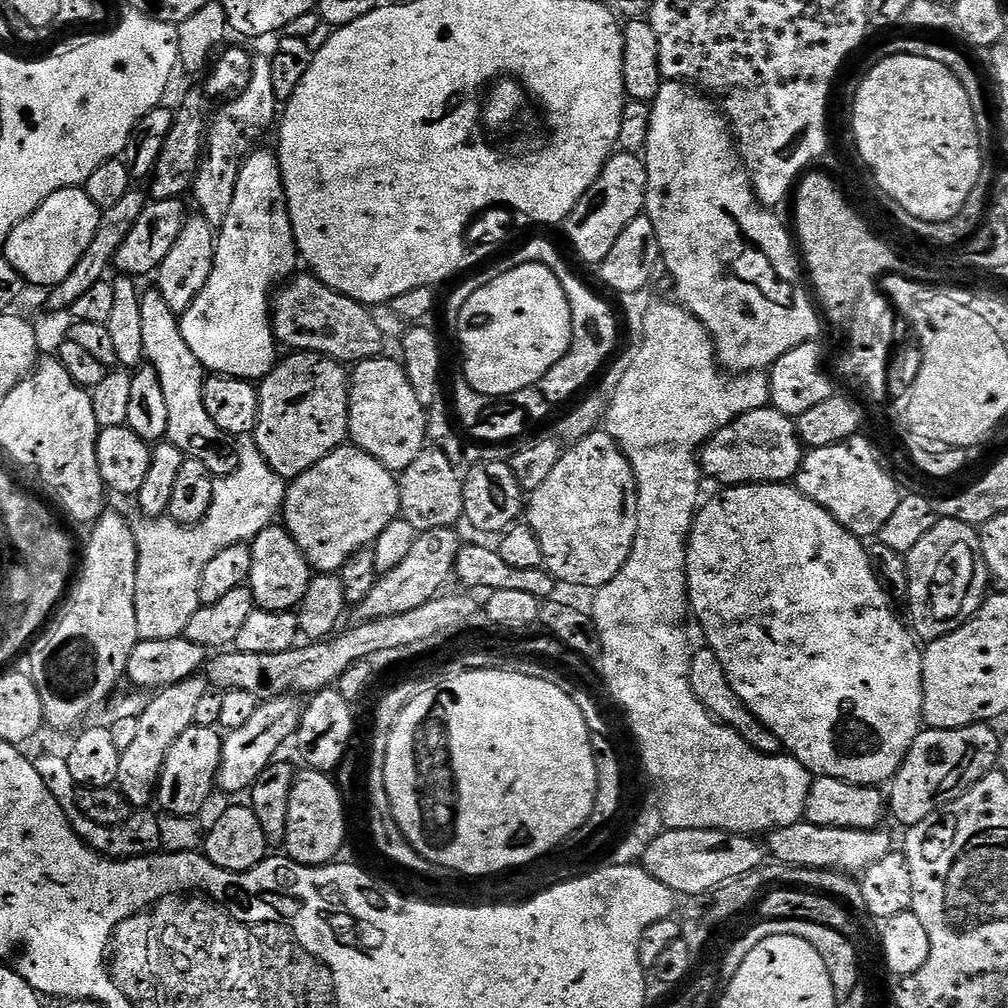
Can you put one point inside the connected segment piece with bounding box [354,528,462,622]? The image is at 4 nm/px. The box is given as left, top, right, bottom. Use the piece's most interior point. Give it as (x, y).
(416, 580)

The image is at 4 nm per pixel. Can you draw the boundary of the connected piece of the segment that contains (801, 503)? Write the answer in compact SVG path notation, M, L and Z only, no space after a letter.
M791 483L787 484L739 484L737 486L728 486L723 489L724 492L717 500L712 500L703 505L696 513L696 519L692 521L692 532L688 535L688 553L686 554L686 578L688 579L688 602L690 605L691 615L700 619L700 628L704 631L704 636L708 639L707 647L714 653L718 654L718 658L724 667L726 678L730 682L730 686L734 690L734 694L738 694L740 701L753 712L761 724L765 728L771 730L774 735L780 739L780 747L789 756L793 756L798 762L802 762L802 766L806 766L813 777L829 776L835 780L841 780L847 784L863 784L865 786L884 786L891 781L892 777L902 766L902 762L906 758L906 754L910 750L910 746L914 742L914 738L922 730L922 717L924 714L924 683L922 682L922 659L921 649L916 649L918 640L915 635L892 613L893 605L890 603L888 595L882 590L882 586L878 586L878 578L874 578L874 570L868 561L868 548L863 544L861 537L854 536L847 532L836 519L829 514L822 506L818 506L810 498L806 498L800 493L799 488Z

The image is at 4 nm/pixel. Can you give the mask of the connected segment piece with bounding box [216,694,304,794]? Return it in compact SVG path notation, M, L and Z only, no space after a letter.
M296 694L257 703L254 715L246 722L246 726L233 728L223 737L220 771L216 774L219 791L227 794L247 793L258 774L262 774L262 770L266 770L277 759L276 751L295 737L303 713L304 704Z

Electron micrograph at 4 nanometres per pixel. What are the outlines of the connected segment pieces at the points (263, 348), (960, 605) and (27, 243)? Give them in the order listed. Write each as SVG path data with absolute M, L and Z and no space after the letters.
M257 150L251 156L246 157L244 165L240 167L238 182L234 186L234 202L230 202L230 214L226 214L226 222L222 222L222 226L216 236L216 253L212 259L210 278L206 278L206 286L202 286L198 298L194 298L192 305L179 317L182 338L186 342L186 346L190 346L194 358L198 358L198 362L204 369L218 376L233 376L239 380L250 380L253 382L263 380L265 376L268 376L272 372L272 369L278 363L278 355L276 356L278 345L275 336L272 334L270 301L273 299L278 286L283 285L297 271L296 264L298 265L296 239L292 233L292 223L290 222L288 203L286 202L286 194L284 193L284 179L280 173L280 161L275 151L263 152L263 150Z
M947 518L937 519L934 530L930 530L930 534L926 534L926 538L922 538L922 542L914 546L914 550L907 552L906 563L908 566L906 607L912 615L910 628L921 641L931 642L958 630L983 606L990 581L988 571L984 569L984 559L980 557L980 533L973 525Z
M83 187L63 188L46 202L34 210L8 235L2 246L2 254L8 259L10 266L24 279L25 285L43 290L57 288L66 278L70 278L70 270L78 266L82 254L86 254L86 246L94 242L94 234L100 225L102 209L90 202Z

